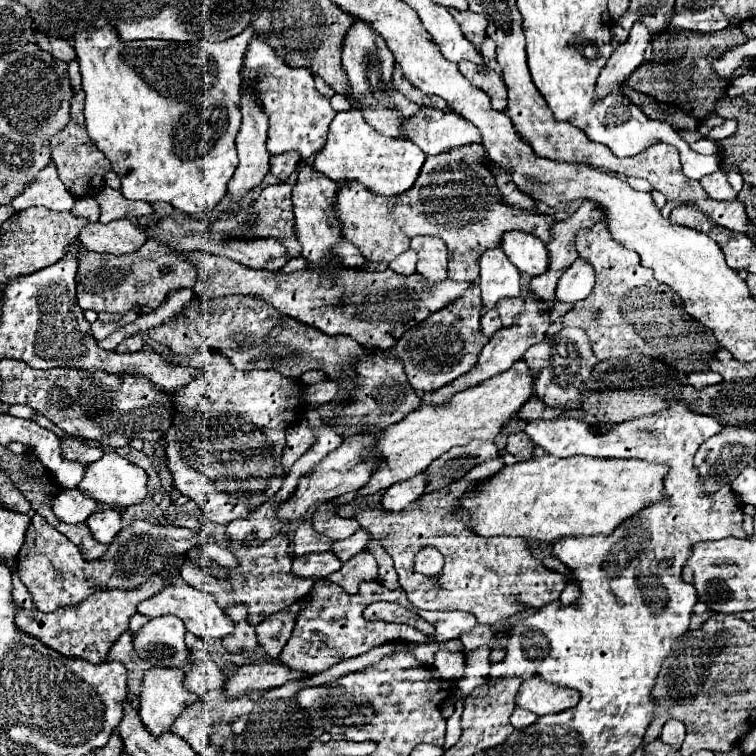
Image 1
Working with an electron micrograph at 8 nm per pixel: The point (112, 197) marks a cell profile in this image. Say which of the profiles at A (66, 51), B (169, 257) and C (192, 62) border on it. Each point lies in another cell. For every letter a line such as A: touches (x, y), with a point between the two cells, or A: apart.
A: apart
B: apart
C: touches (135, 199)

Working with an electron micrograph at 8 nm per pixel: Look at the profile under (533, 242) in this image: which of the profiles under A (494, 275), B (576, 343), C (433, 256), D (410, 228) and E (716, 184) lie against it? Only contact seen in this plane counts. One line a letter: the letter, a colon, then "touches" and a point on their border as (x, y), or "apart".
A: touches (509, 259)
B: apart
C: apart
D: touches (525, 232)
E: apart

